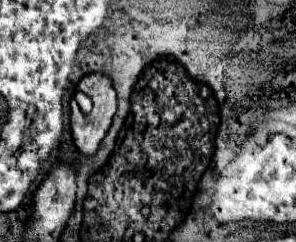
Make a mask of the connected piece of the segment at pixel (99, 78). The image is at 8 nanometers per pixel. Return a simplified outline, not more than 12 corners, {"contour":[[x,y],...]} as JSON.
{"contour":[[85,75],[77,89],[93,111],[71,101],[73,143],[81,155],[97,153],[117,111],[111,81]]}

